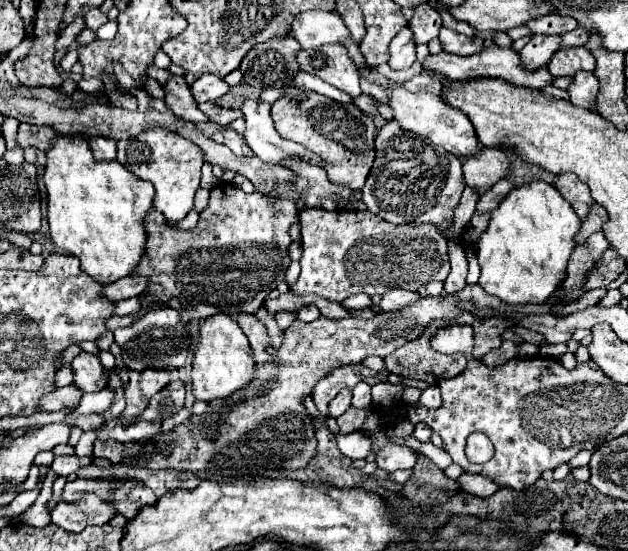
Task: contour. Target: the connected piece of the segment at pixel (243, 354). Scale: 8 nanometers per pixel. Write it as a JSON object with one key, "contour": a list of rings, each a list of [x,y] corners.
{"contour":[[[215,314],[203,320],[199,326],[199,344],[193,356],[193,396],[199,400],[215,400],[233,394],[249,384],[255,372],[255,362],[251,358],[251,346],[237,320],[229,314]]]}

